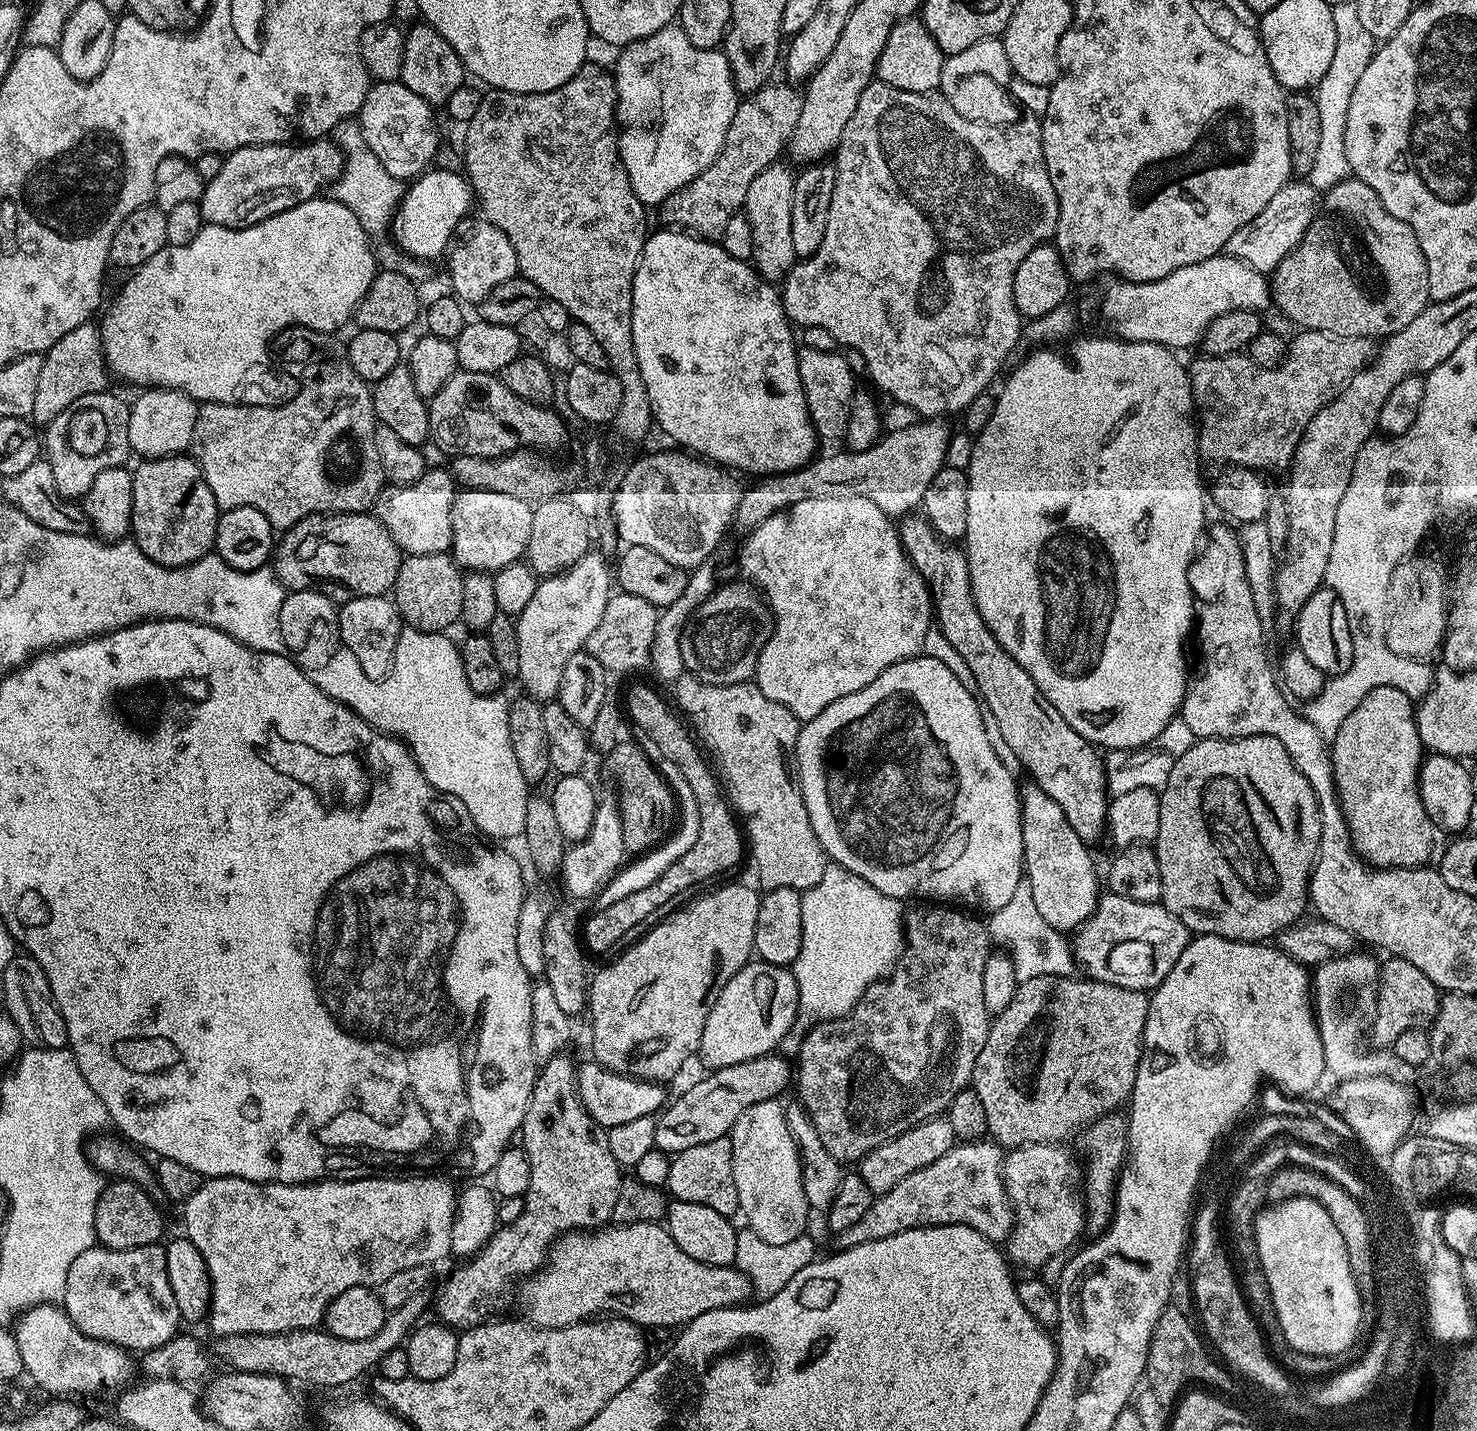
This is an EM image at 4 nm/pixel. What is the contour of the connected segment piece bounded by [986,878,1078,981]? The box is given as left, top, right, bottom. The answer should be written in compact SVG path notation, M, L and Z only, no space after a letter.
M1026 878L1018 882L1010 902L1006 902L1002 910L991 913L986 923L989 937L995 943L997 940L1000 943L997 945L1012 957L1017 981L1039 976L1072 976L1077 971L1078 965L1072 955L1071 943L1066 939L1065 933L1050 926L1050 922L1038 914L1034 890L1030 890L1030 882Z

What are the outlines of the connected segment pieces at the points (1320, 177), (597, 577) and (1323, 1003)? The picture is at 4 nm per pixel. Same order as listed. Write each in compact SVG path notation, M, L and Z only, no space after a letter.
M1355 3L1332 4L1334 14L1334 59L1326 74L1316 84L1314 95L1318 106L1318 119L1322 121L1320 144L1318 155L1314 161L1314 167L1306 177L1307 183L1317 190L1327 190L1338 186L1338 182L1349 179L1352 167L1346 158L1346 114L1350 110L1350 94L1354 86L1358 86L1358 78L1362 78L1362 70L1370 62L1375 54L1378 42L1362 26L1358 19L1358 10Z
M590 550L566 571L541 579L526 610L515 617L518 630L518 683L533 700L552 702L559 697L566 662L570 662L572 655L587 645L590 634L594 634L598 630L598 622L602 622L602 614L606 614L606 602L614 594L614 572L610 564L604 561L605 553L600 552Z
M1360 951L1331 956L1315 965L1310 976L1316 1025L1324 1047L1324 1067L1329 1077L1336 1076L1339 1081L1352 1080L1356 1076L1392 1074L1398 1068L1397 1061L1383 1051L1364 1052L1363 1040L1369 1035L1370 1025L1376 1021L1380 964L1374 957Z

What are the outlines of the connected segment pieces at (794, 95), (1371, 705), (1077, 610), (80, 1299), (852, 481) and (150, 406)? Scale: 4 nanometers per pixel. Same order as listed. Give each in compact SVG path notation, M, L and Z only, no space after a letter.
M769 82L756 92L749 92L741 99L738 110L734 114L734 122L726 134L724 149L714 158L714 162L698 178L694 178L686 186L682 186L674 194L670 194L664 200L662 211L664 211L665 225L675 226L680 230L687 230L701 238L718 238L722 230L726 230L726 222L734 218L744 207L746 190L758 174L768 164L777 163L781 159L780 151L785 151L788 139L794 132L794 126L798 124L798 114L800 113L800 102L802 99L799 91L795 92L791 88L793 85L776 84Z
M1378 686L1374 690L1370 690L1366 694L1366 698L1362 698L1362 702L1358 702L1358 706L1354 706L1354 710L1350 710L1350 714L1342 722L1338 734L1331 737L1330 751L1332 753L1332 780L1336 783L1336 796L1340 800L1340 809L1348 823L1348 829L1352 835L1352 847L1356 849L1357 854L1369 865L1378 868L1419 869L1421 866L1427 865L1431 861L1428 859L1432 856L1432 843L1435 842L1436 836L1438 837L1438 832L1433 828L1420 797L1420 765L1424 762L1426 749L1418 734L1413 697L1406 695L1405 692L1394 686Z
M1088 336L1085 340L1080 340L1072 348L1072 364L1064 356L1059 356L1056 352L1040 352L1044 350L1032 350L1028 357L1013 370L1008 376L1008 381L1004 384L1004 389L998 392L996 396L996 405L994 406L994 415L990 417L990 422L986 422L984 431L975 437L973 446L973 456L970 458L969 466L966 469L968 473L968 493L966 494L966 534L962 541L966 549L968 558L968 573L970 574L970 586L972 587L972 597L986 622L988 629L998 638L998 642L1034 678L1038 690L1086 738L1093 746L1100 750L1127 750L1130 748L1141 748L1143 744L1148 744L1171 720L1177 719L1180 711L1180 705L1184 703L1184 693L1189 687L1188 668L1184 665L1184 643L1188 640L1188 631L1194 628L1194 608L1192 612L1192 592L1190 581L1188 579L1188 568L1198 555L1198 549L1202 544L1202 537L1206 532L1206 523L1204 524L1204 500L1206 504L1206 484L1200 481L1200 464L1202 457L1200 455L1200 445L1198 443L1198 420L1194 415L1194 405L1192 403L1192 383L1188 380L1187 367L1182 363L1175 351L1166 348L1162 344L1152 340L1121 340L1108 336Z
M159 1243L138 1246L134 1250L110 1250L94 1246L78 1254L70 1266L70 1274L66 1274L62 1307L70 1322L84 1336L116 1344L136 1354L170 1342L170 1338L177 1335L179 1328L176 1327L182 1324L178 1302L174 1302L174 1292L170 1290L170 1280L166 1278L164 1248Z
M924 418L904 428L895 429L888 434L892 436L885 435L877 444L861 452L843 450L844 452L836 452L833 456L820 454L794 472L764 478L766 480L761 484L754 485L749 492L747 489L741 495L736 516L742 523L748 524L747 526L755 526L761 524L772 512L780 512L781 509L788 508L794 502L802 502L806 498L870 498L870 502L874 502L874 506L878 506L878 510L882 510L887 516L903 518L915 513L924 503L924 495L934 474L938 474L938 470L946 464L950 429L948 430L944 424L947 423L940 418Z
M148 388L128 410L128 447L140 458L174 456L191 449L194 422L198 411L197 401L173 388Z

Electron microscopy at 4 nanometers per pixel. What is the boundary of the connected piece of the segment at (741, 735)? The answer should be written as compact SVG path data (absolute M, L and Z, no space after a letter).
M685 674L674 681L674 688L675 707L690 724L692 719L691 727L698 736L700 731L701 738L716 751L716 760L724 771L727 799L742 821L750 860L752 856L756 863L759 887L792 888L803 894L818 886L830 861L814 834L814 826L810 826L804 796L790 767L790 750L796 747L801 721L774 698L766 698L754 682L707 684Z

